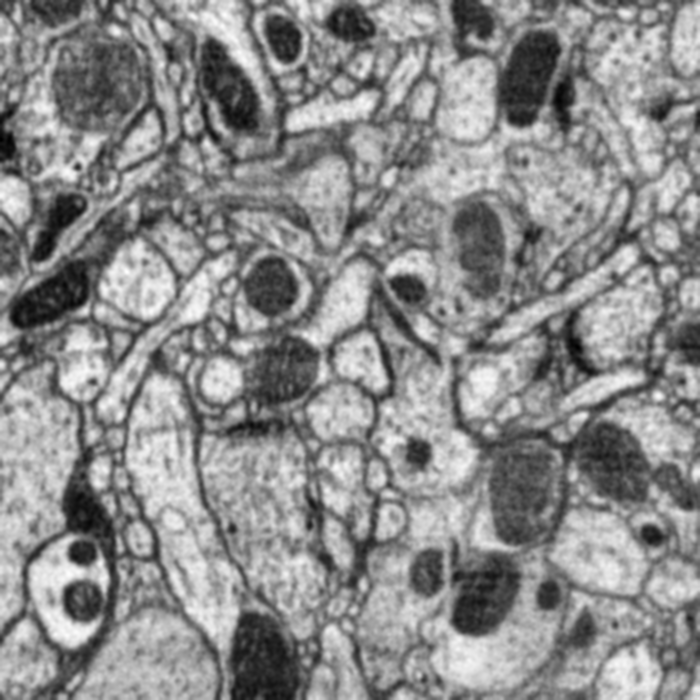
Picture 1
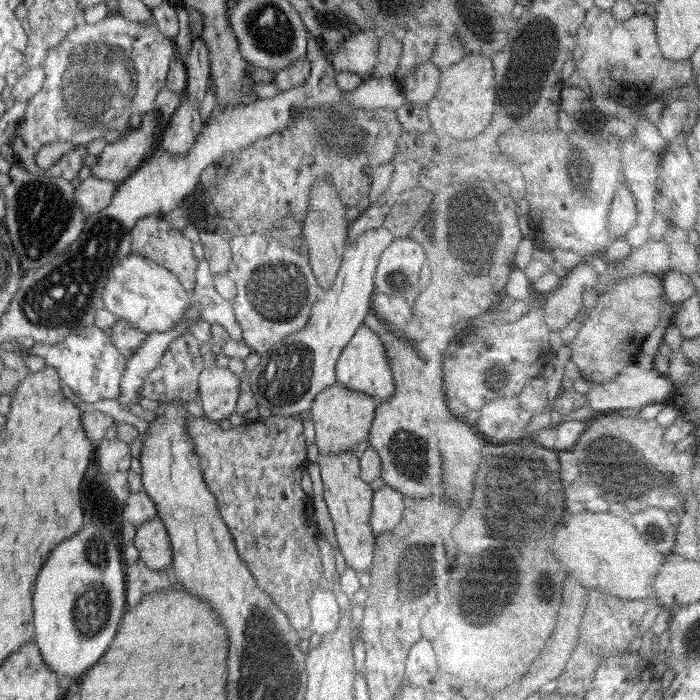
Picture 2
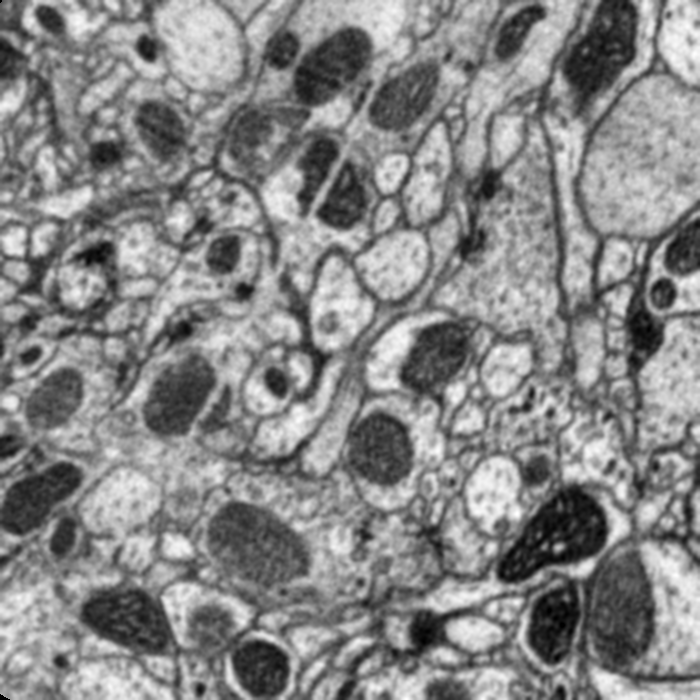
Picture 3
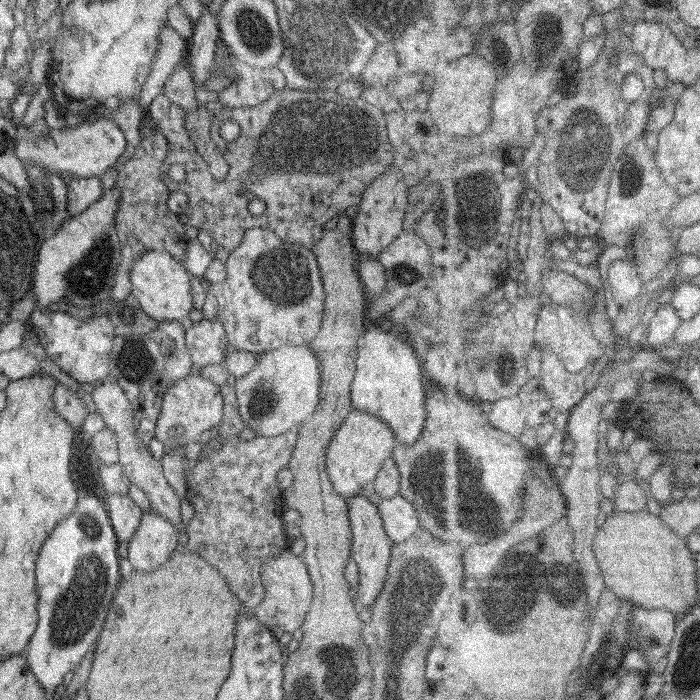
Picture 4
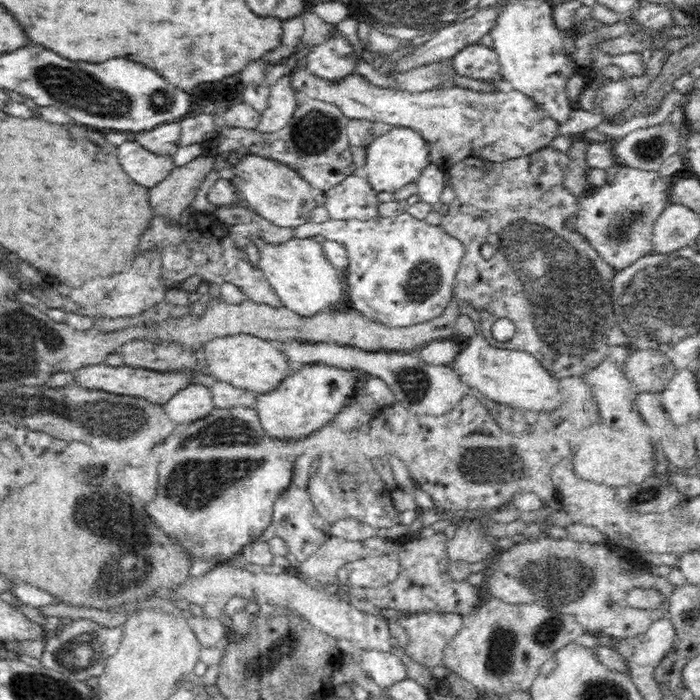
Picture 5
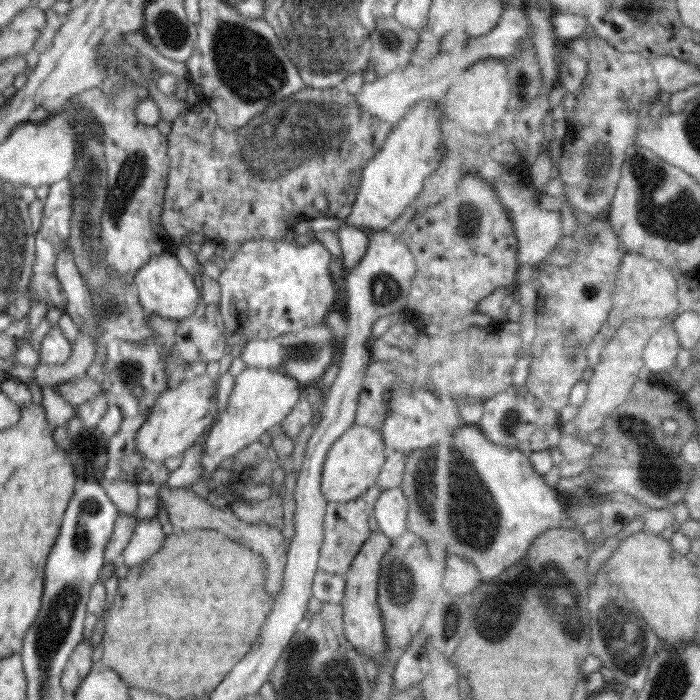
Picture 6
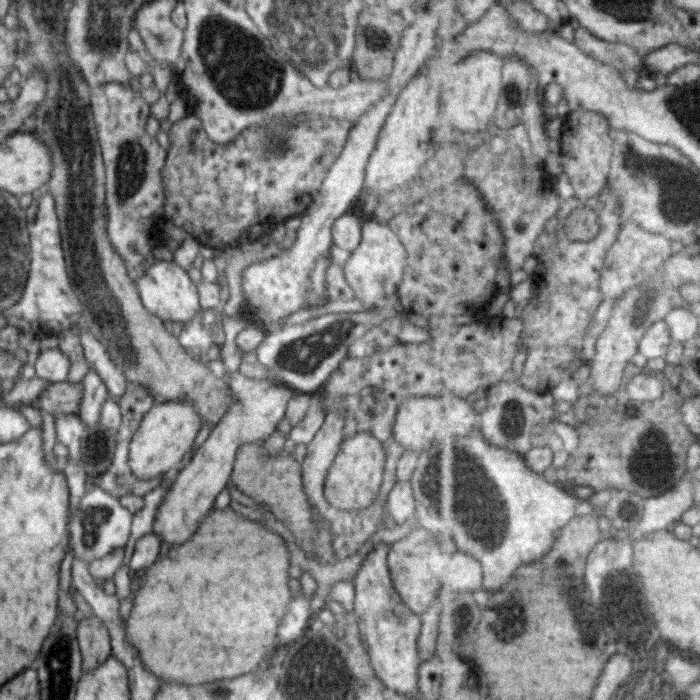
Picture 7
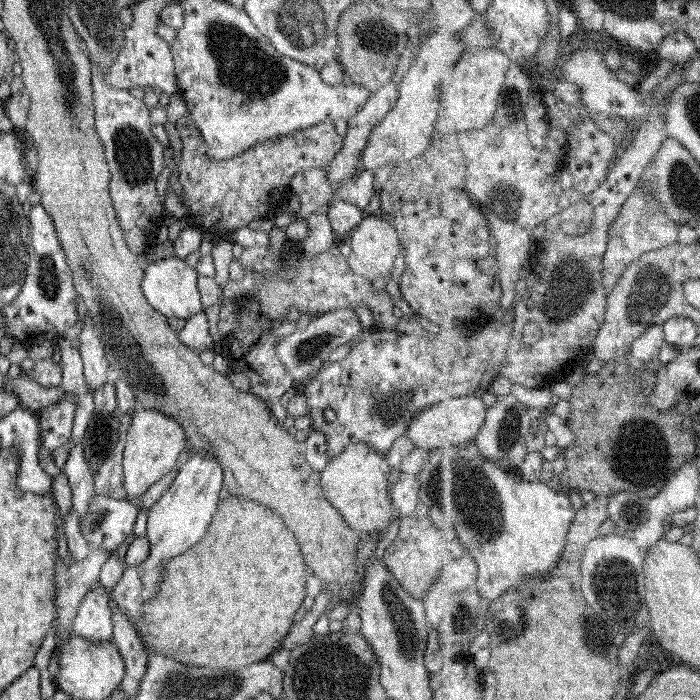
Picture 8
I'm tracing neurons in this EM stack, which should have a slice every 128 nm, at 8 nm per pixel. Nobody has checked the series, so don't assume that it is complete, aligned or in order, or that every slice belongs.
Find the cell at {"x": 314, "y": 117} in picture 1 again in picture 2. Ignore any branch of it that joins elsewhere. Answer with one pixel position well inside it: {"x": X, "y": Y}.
{"x": 62, "y": 297}

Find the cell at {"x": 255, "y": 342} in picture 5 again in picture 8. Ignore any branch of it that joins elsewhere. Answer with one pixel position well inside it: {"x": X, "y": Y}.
{"x": 357, "y": 483}

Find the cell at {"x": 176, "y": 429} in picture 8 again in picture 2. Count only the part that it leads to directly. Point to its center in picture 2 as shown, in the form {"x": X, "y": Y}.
{"x": 220, "y": 388}

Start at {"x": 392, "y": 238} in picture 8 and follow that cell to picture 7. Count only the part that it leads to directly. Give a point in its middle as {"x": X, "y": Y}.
{"x": 376, "y": 268}

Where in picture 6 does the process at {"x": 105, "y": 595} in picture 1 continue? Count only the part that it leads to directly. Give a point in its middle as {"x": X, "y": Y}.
{"x": 74, "y": 566}

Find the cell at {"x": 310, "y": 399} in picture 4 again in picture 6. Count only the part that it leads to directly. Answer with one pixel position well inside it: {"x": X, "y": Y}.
{"x": 261, "y": 398}

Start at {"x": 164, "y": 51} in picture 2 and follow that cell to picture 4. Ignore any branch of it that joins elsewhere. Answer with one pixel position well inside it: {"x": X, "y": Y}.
{"x": 111, "y": 61}

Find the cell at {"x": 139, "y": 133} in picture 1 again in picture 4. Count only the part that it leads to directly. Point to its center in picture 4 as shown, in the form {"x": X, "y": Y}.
{"x": 86, "y": 151}

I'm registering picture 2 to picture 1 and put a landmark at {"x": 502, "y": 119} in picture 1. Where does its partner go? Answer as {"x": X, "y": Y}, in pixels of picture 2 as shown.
{"x": 497, "y": 119}

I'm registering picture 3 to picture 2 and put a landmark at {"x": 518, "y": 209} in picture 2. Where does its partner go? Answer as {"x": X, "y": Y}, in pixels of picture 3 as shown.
{"x": 133, "y": 388}

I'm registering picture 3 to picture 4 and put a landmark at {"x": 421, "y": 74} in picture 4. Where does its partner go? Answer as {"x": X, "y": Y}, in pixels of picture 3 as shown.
{"x": 136, "y": 548}

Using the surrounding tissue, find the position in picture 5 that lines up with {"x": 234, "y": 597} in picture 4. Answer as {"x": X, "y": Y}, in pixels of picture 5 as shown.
{"x": 97, "y": 252}

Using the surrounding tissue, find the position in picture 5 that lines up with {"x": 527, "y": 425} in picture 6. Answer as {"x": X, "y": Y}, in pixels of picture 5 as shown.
{"x": 289, "y": 533}

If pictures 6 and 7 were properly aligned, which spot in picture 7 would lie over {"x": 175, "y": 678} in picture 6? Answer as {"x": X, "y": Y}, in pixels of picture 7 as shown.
{"x": 187, "y": 684}

